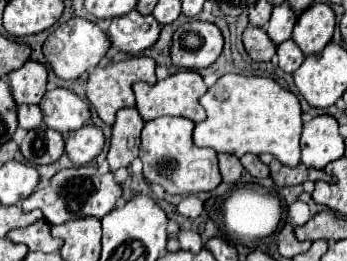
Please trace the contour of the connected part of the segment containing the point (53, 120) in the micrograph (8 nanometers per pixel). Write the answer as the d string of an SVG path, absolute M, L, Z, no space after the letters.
M55 88L45 92L39 106L43 110L45 124L61 134L73 132L91 122L89 104L67 88Z

